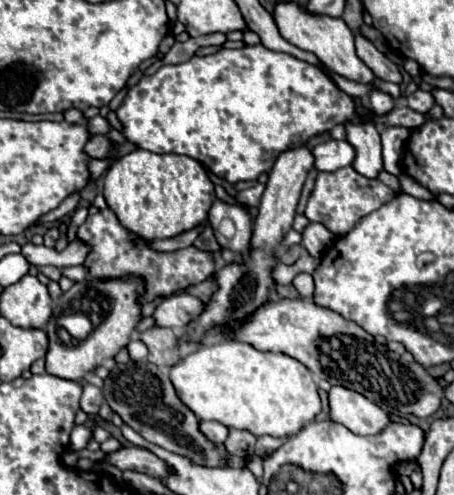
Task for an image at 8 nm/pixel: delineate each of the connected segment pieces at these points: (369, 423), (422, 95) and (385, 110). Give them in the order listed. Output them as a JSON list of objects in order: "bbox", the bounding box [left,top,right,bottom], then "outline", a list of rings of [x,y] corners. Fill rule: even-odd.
[{"bbox":[329,386,389,434],"outline":[[[331,386],[329,418],[331,422],[347,426],[355,434],[377,434],[389,424],[385,410],[381,410],[373,400],[345,386]]]},{"bbox":[407,90,435,112],"outline":[[[417,90],[415,94],[411,94],[407,98],[407,106],[413,108],[415,112],[429,112],[433,106],[435,106],[435,98],[431,92],[425,92],[425,90]]]},{"bbox":[369,92,395,116],"outline":[[[371,92],[369,102],[371,102],[373,114],[377,114],[377,116],[385,116],[395,108],[393,98],[389,94],[385,94],[385,92]]]}]

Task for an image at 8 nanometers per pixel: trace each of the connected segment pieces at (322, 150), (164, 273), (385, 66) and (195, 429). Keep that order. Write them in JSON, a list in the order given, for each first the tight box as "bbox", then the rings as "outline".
[{"bbox":[313,140,355,172],"outline":[[[327,140],[313,148],[315,168],[321,172],[333,172],[337,168],[349,166],[355,158],[355,150],[347,140]]]},{"bbox":[77,208,215,302],"outline":[[[109,208],[87,216],[87,220],[77,228],[77,236],[93,248],[85,262],[85,266],[89,266],[89,270],[91,270],[91,278],[105,280],[105,278],[117,278],[117,276],[125,276],[125,274],[141,276],[145,280],[145,288],[147,288],[147,294],[141,298],[141,302],[149,302],[155,296],[181,294],[181,292],[185,292],[187,286],[199,284],[215,272],[215,262],[213,262],[211,254],[197,250],[195,246],[181,248],[177,252],[151,250],[139,236],[125,230]]]},{"bbox":[355,34,403,84],"outline":[[[355,34],[355,46],[357,46],[357,56],[373,70],[373,74],[385,82],[393,82],[393,84],[401,84],[403,76],[397,68],[395,62],[391,62],[385,54],[381,54],[367,38],[363,38],[361,34]]]},{"bbox":[103,362,227,468],"outline":[[[129,362],[117,364],[115,370],[107,376],[103,394],[113,412],[121,416],[137,434],[141,434],[147,442],[157,444],[169,452],[189,458],[193,464],[209,466],[209,468],[225,468],[227,466],[227,450],[223,444],[213,444],[199,430],[199,420],[173,392],[173,384],[169,384],[167,370],[157,368],[151,362]]]}]

